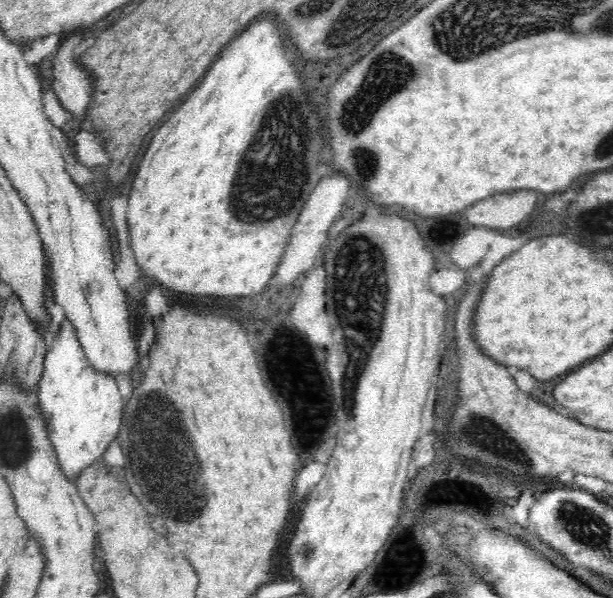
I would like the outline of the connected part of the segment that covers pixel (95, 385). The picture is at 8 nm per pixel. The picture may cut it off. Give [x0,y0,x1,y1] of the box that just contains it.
[35,318,124,483]

